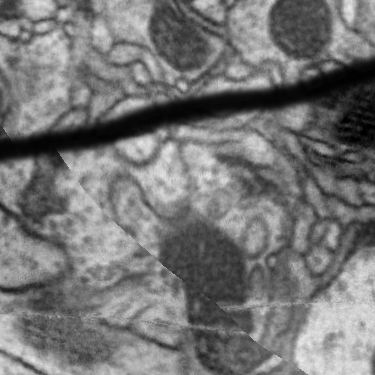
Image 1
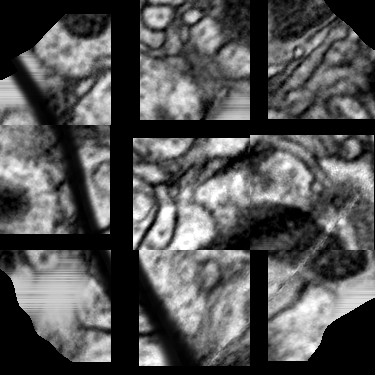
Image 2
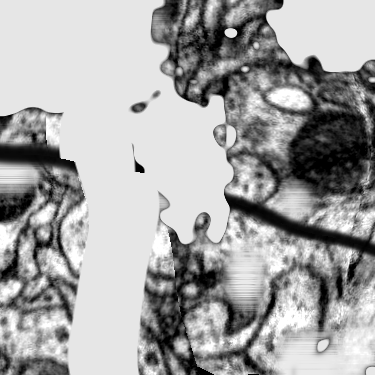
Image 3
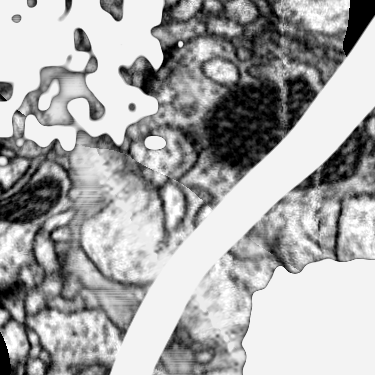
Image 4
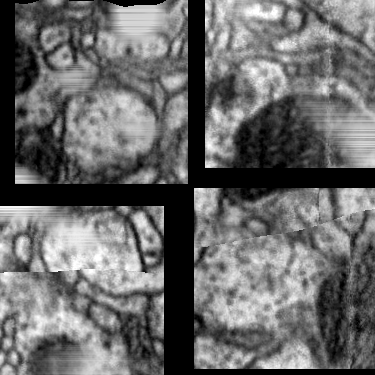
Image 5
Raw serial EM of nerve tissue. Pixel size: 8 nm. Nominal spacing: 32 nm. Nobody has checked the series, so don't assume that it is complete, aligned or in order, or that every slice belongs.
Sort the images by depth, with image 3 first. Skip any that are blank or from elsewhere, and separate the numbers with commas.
3, 4, 1, 2, 5

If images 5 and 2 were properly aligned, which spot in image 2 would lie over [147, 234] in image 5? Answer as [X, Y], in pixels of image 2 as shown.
[163, 228]

